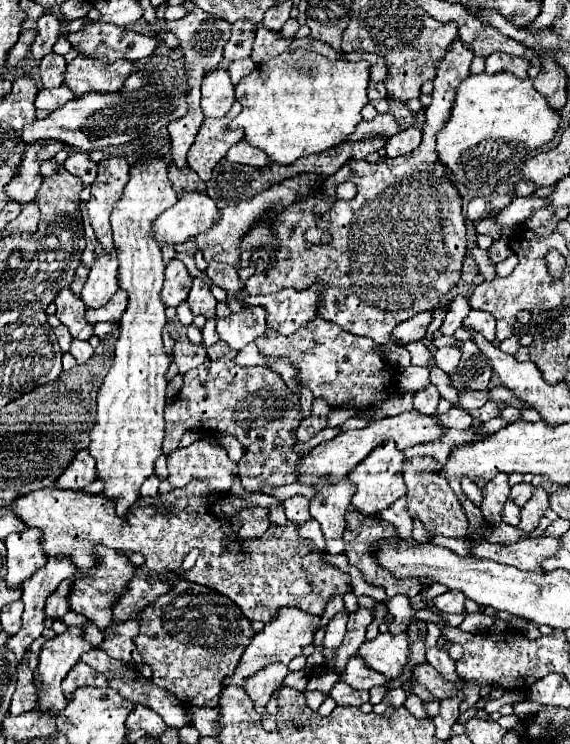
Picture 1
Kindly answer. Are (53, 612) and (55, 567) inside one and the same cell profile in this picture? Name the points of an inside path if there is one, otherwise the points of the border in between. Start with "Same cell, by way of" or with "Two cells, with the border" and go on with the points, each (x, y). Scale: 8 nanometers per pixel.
Two cells, with the border (47, 617), (45, 615), (44, 610), (47, 599), (56, 591), (56, 588), (58, 588), (62, 580), (68, 579), (70, 576), (73, 576), (78, 571)

